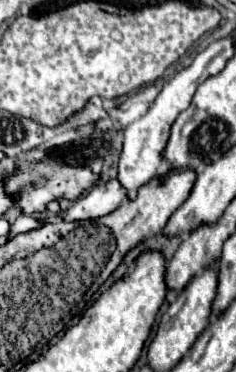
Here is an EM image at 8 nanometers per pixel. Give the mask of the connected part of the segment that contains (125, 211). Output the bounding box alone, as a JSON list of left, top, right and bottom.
[88,171,196,297]

